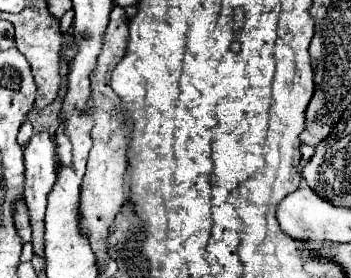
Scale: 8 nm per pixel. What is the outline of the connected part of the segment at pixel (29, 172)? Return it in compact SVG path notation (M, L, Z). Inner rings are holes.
M48 131L34 133L24 147L24 199L30 209L32 245L38 255L44 255L44 211L46 195L56 179L56 155L52 151L52 135Z

